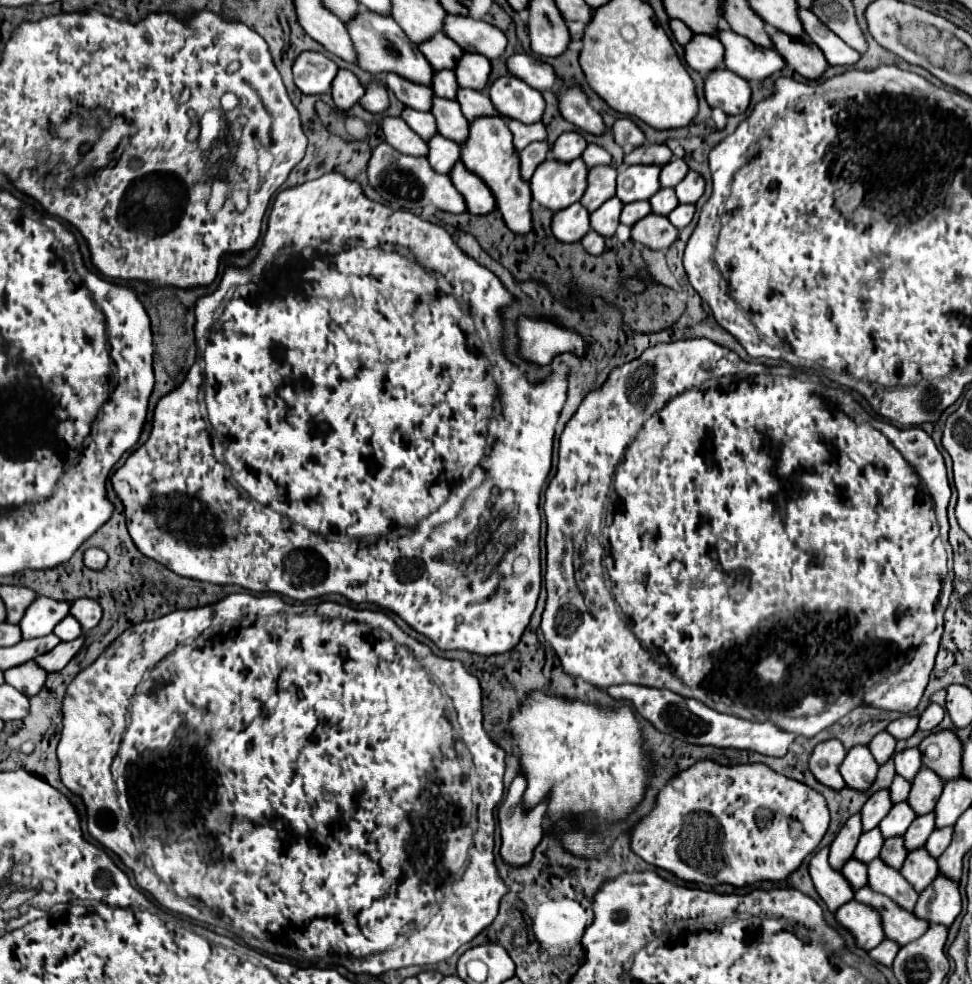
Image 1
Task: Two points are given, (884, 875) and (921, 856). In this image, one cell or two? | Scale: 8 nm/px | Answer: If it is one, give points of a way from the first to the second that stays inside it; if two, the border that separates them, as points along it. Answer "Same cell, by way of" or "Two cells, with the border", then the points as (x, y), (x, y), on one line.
Two cells, with the border (900, 870), (900, 872), (903, 874), (903, 877), (906, 877), (907, 881), (910, 881), (911, 885), (915, 886), (915, 891), (918, 892)

